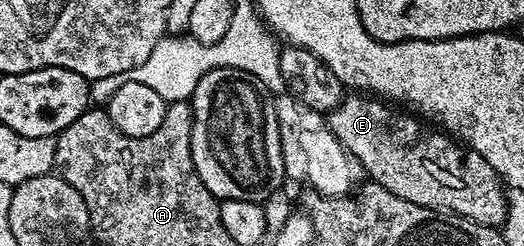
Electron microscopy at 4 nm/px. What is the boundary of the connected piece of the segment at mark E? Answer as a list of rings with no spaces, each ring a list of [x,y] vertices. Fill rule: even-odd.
[[[350,94],[328,116],[332,134],[341,142],[347,153],[350,151],[358,159],[359,166],[379,184],[378,188],[383,193],[402,192],[406,200],[418,200],[418,204],[434,204],[434,208],[458,208],[458,213],[463,217],[470,214],[474,204],[482,203],[481,223],[485,227],[498,228],[507,223],[508,196],[500,185],[499,177],[493,171],[486,170],[477,188],[474,185],[473,174],[466,169],[466,160],[462,157],[463,149],[461,147],[455,146],[445,135],[433,136],[432,133],[425,132],[417,124],[419,121],[413,115],[410,115],[411,117],[401,116],[400,113],[393,112],[392,109],[385,108],[385,106],[390,107],[381,99],[371,98],[366,94]]]

